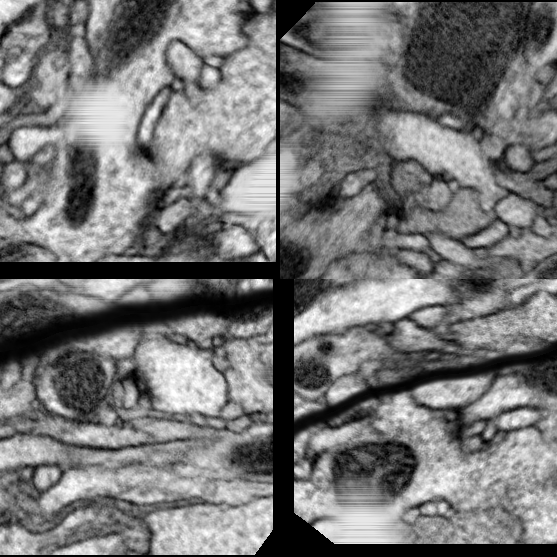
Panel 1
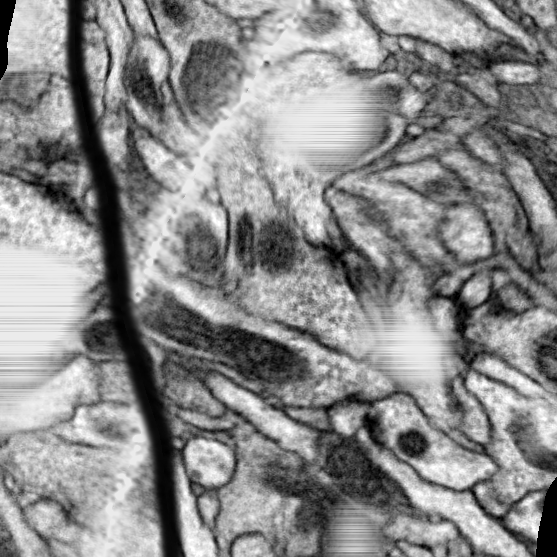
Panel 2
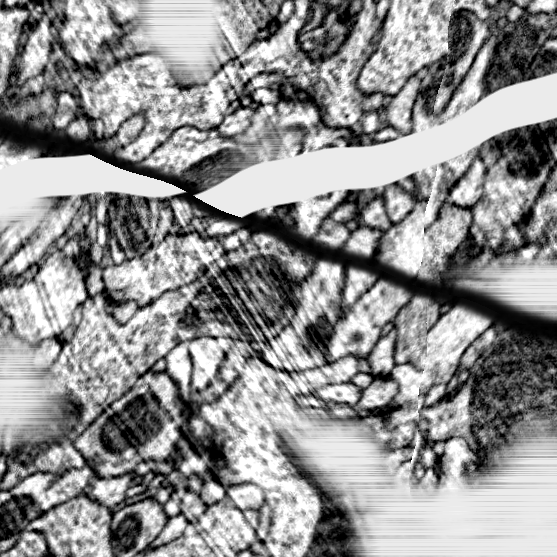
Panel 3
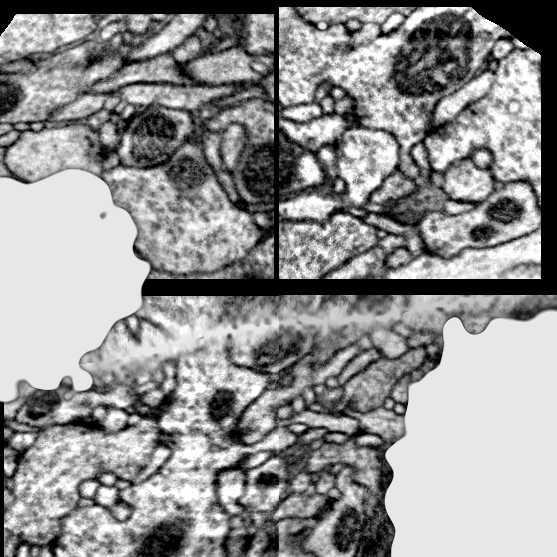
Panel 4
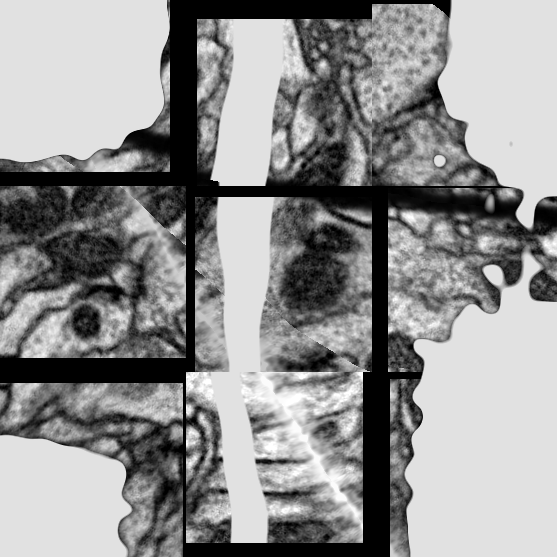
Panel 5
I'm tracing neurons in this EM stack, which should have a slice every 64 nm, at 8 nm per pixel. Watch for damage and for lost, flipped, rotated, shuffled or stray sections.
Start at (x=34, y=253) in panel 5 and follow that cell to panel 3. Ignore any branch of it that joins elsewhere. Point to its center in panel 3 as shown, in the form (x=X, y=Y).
(x=546, y=0)

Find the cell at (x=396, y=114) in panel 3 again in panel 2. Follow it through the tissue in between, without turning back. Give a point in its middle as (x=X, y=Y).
(x=474, y=424)

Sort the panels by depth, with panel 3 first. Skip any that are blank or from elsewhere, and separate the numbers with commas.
3, 1, 4, 2, 5

